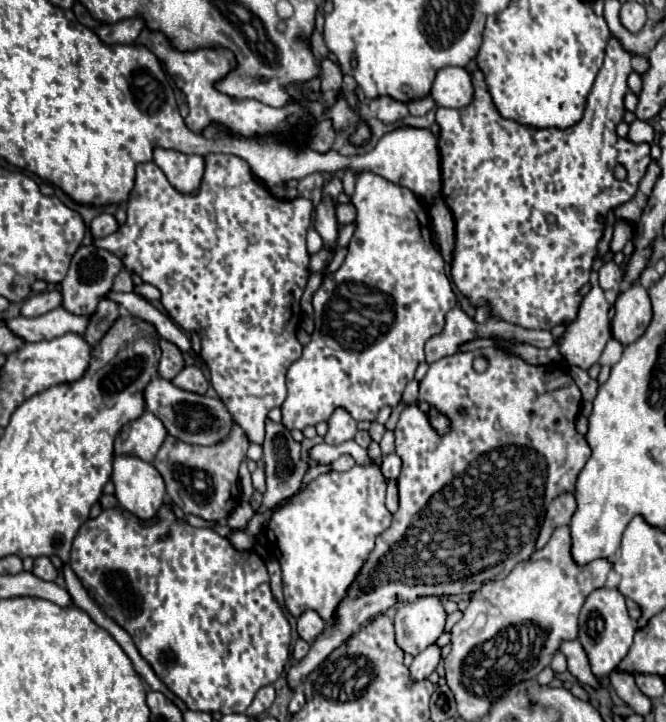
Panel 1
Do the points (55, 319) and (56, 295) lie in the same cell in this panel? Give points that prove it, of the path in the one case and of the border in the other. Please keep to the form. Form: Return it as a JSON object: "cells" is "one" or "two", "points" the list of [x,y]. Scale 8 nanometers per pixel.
{"cells":"two","points":[[21,315],[35,318],[36,316],[47,314],[50,310],[62,305]]}

